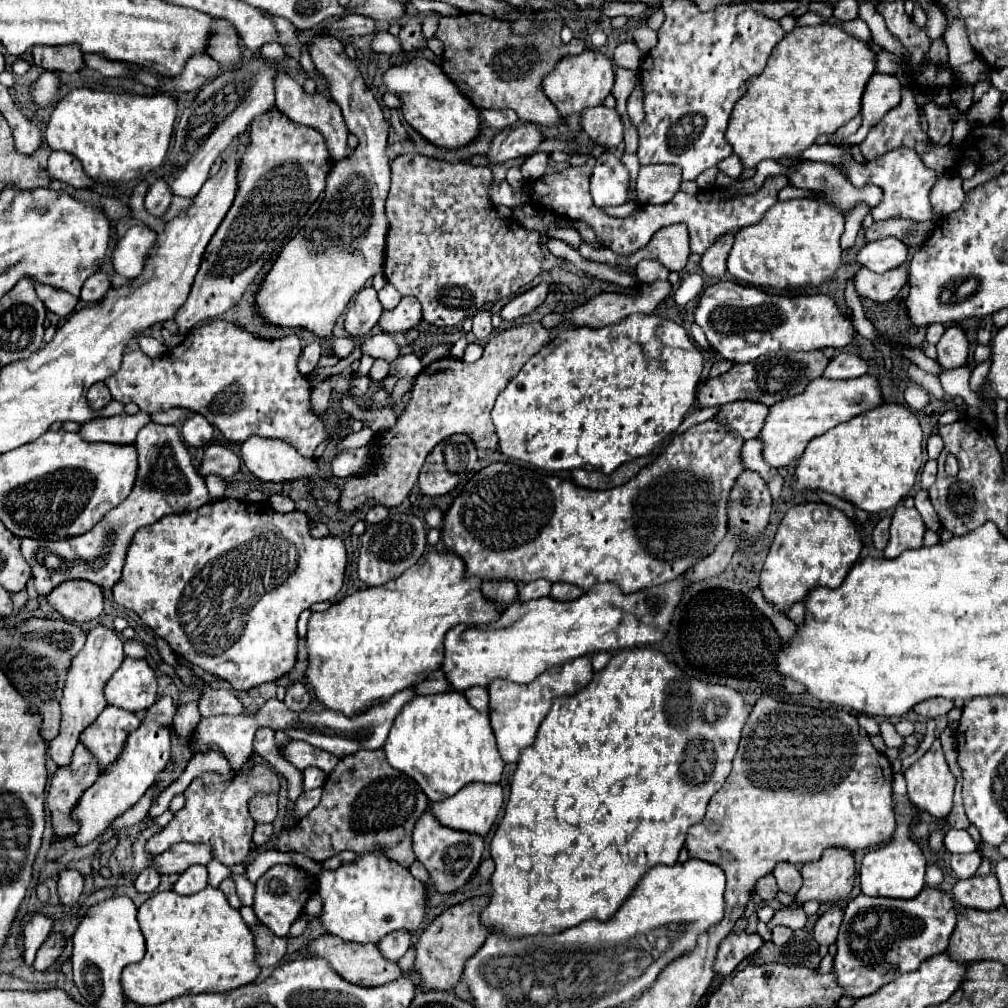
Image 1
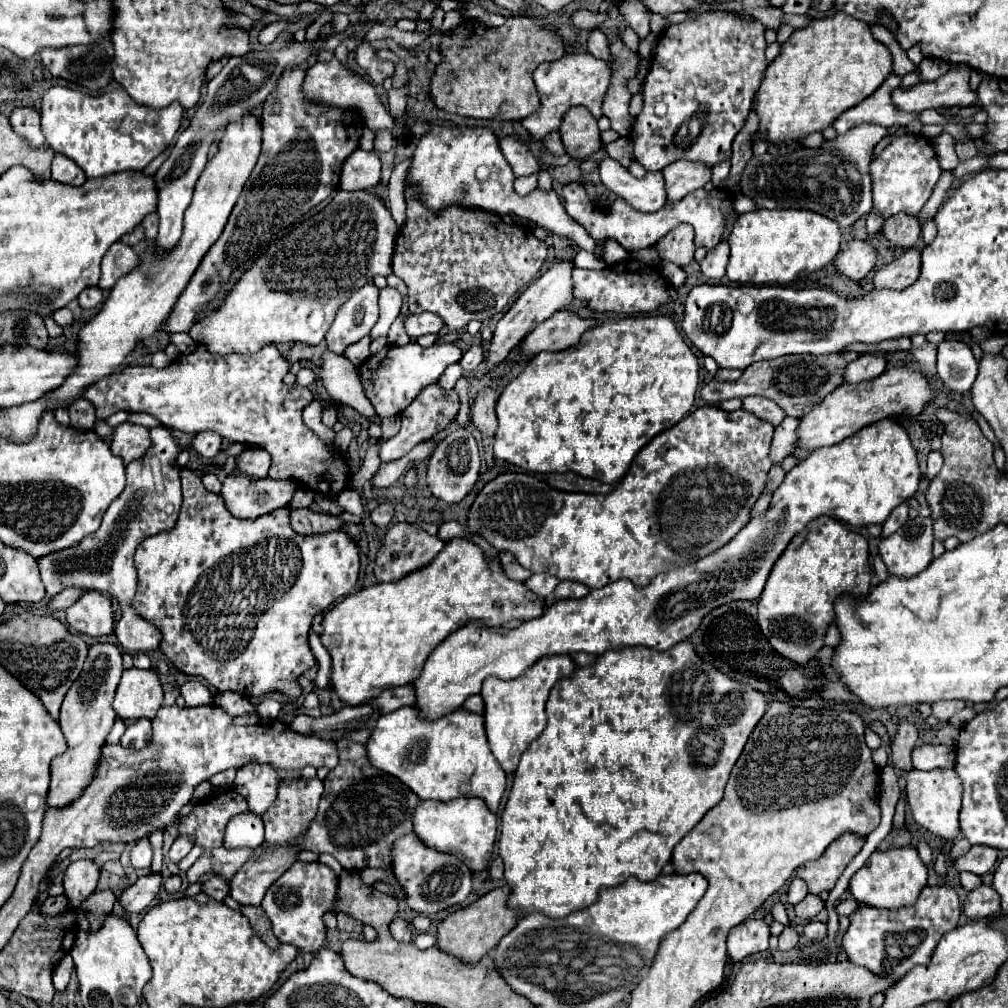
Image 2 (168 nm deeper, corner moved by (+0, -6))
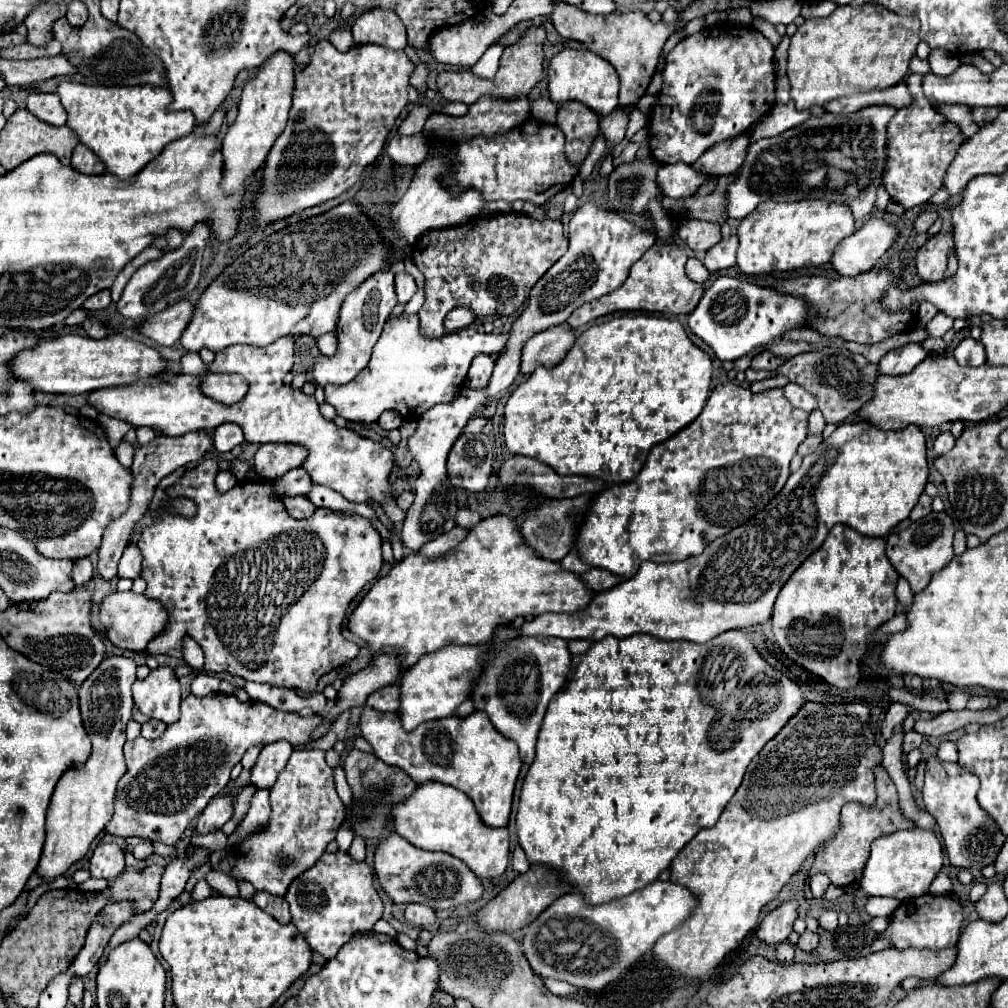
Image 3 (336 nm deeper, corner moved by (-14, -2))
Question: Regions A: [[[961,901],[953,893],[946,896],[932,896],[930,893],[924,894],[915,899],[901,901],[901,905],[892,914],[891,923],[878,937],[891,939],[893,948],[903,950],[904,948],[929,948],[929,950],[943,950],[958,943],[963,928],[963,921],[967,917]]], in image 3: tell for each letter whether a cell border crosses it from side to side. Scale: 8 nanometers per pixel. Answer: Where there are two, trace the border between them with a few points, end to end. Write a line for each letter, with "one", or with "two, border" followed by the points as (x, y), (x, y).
A: one

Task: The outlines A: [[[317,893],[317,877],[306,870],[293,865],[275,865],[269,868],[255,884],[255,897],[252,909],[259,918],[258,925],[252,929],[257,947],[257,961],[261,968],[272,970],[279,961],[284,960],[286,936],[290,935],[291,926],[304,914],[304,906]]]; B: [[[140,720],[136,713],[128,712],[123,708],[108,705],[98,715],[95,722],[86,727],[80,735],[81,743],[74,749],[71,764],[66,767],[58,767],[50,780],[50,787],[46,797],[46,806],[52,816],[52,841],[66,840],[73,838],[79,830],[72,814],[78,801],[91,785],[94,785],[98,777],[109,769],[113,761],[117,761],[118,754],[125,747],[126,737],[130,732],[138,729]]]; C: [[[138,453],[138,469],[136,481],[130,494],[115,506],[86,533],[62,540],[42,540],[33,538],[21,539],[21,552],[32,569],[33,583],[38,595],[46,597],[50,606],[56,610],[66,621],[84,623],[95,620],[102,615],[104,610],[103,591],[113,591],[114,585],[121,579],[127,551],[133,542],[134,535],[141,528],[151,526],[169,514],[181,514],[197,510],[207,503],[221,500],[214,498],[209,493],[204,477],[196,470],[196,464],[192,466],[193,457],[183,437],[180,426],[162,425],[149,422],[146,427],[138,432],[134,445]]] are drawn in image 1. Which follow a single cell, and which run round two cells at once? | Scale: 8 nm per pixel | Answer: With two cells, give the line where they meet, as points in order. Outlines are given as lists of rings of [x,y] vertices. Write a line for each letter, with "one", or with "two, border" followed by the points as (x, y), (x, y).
A: two, border (258, 921), (267, 925), (278, 936), (284, 937)
B: two, border (81, 743), (94, 755), (101, 774)
C: two, border (103, 590), (88, 579), (68, 579), (61, 581), (46, 596)

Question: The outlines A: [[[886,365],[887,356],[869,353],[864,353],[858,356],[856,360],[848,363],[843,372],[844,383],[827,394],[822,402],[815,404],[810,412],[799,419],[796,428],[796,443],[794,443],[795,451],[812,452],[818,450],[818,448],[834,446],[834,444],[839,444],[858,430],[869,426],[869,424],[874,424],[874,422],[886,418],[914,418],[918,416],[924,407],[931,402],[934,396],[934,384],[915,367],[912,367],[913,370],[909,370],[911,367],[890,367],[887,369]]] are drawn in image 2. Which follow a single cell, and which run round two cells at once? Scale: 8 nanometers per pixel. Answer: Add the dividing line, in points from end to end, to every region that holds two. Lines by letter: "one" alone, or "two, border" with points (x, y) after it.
A: two, border (886, 369), (876, 377), (856, 383), (844, 383)

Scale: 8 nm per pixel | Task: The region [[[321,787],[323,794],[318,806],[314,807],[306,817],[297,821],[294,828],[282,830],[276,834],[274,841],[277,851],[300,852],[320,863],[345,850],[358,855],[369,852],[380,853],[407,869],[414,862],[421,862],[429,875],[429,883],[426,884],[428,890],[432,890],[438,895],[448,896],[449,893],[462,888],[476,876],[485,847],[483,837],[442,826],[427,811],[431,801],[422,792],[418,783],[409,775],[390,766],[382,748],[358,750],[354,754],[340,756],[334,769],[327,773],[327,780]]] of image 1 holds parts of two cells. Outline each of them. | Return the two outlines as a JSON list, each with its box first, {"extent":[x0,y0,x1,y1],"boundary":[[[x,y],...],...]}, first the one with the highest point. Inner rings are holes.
[{"extent":[276,748,431,869],"boundary":[[[382,748],[340,756],[321,787],[323,794],[318,806],[297,821],[294,828],[276,834],[277,851],[300,852],[320,863],[345,850],[358,855],[380,853],[407,869],[417,862],[413,851],[413,829],[431,801],[413,778],[390,766]]]},{"extent":[412,811,484,895],"boundary":[[[428,811],[417,820],[412,835],[414,857],[421,862],[429,875],[428,890],[446,895],[462,888],[474,878],[481,864],[484,850],[483,837],[469,832],[451,830],[440,824]]]}]

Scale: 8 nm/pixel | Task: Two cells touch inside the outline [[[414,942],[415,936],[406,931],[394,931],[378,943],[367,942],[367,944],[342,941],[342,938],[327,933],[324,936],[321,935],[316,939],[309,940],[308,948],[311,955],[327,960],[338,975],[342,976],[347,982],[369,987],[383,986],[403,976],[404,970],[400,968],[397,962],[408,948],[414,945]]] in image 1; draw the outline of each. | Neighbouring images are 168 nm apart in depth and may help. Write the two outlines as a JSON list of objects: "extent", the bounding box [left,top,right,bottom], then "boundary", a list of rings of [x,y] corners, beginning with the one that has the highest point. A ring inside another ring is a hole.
[{"extent":[377,931,415,963],"boundary":[[[394,931],[377,943],[385,958],[397,963],[404,953],[414,945],[415,936],[406,931]]]},{"extent":[308,933,404,986],"boundary":[[[330,933],[320,936],[308,942],[309,953],[324,958],[330,966],[336,970],[339,976],[351,984],[359,986],[383,986],[403,976],[404,970],[400,966],[385,958],[382,951],[378,949],[377,943],[342,941],[342,938],[331,936]]]}]

